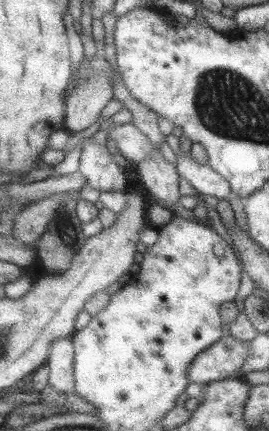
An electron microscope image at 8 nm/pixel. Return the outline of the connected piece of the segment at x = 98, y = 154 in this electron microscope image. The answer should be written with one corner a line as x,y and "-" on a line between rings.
90,137
81,152
80,174
89,187
100,192
124,192
132,189
129,175
112,158
108,148

